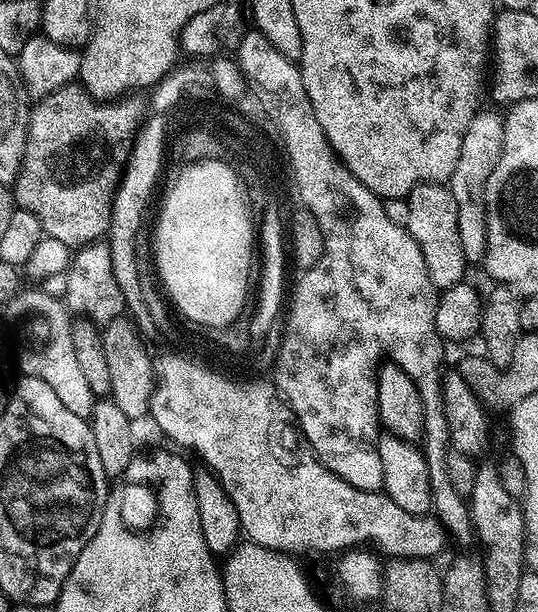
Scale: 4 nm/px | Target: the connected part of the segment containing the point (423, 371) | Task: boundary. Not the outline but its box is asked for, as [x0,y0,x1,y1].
[234,31,474,545]

